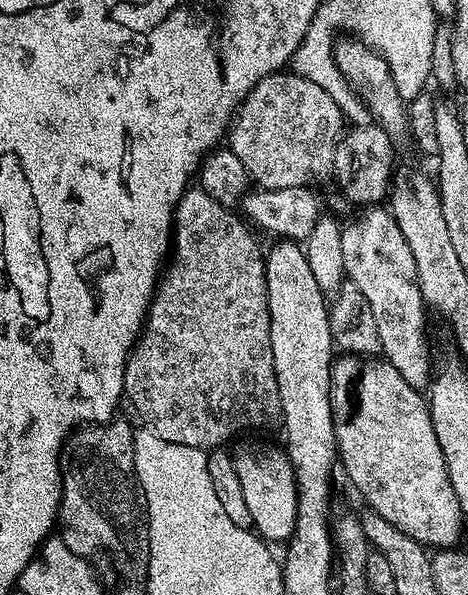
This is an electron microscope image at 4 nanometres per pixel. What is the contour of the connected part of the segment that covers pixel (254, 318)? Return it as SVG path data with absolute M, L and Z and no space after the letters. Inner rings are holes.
M200 187L188 188L175 208L175 223L173 226L173 256L171 266L166 266L161 280L158 282L155 296L151 298L151 307L147 311L147 320L143 323L143 331L135 343L131 356L127 359L123 387L126 400L131 400L137 416L143 420L142 424L150 429L157 439L165 439L169 443L181 443L185 447L197 447L204 451L215 451L220 448L222 441L243 433L246 429L263 429L280 420L283 408L281 395L277 387L277 375L273 367L273 347L271 346L271 312L267 298L267 262L264 250L259 250L255 242L256 234L241 220L240 214L233 213L228 206L217 199L210 198Z

